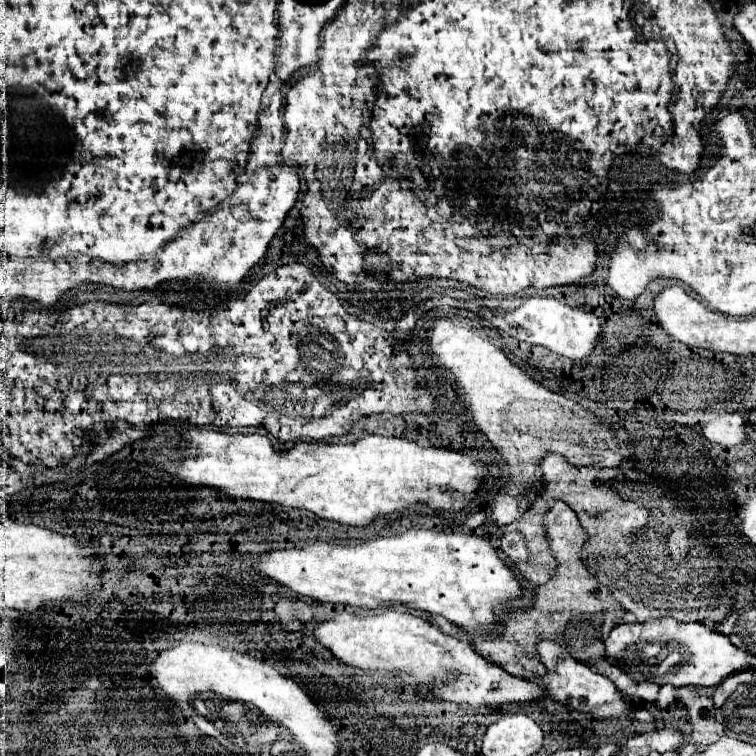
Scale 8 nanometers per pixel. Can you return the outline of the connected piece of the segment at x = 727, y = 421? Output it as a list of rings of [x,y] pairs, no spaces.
[[[726,414],[716,418],[714,422],[708,422],[702,426],[702,432],[710,442],[724,444],[726,447],[736,446],[748,440],[746,420],[738,414]]]

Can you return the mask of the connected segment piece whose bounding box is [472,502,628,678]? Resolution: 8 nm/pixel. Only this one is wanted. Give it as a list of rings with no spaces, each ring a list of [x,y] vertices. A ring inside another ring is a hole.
[[[556,502],[554,508],[546,512],[544,522],[550,548],[558,560],[558,572],[548,584],[540,586],[538,598],[534,600],[532,608],[504,614],[504,636],[490,638],[488,634],[480,632],[472,634],[474,648],[480,654],[496,660],[506,672],[518,678],[544,676],[544,664],[536,654],[536,642],[540,642],[540,638],[548,638],[562,646],[566,638],[566,646],[570,646],[570,654],[578,662],[588,662],[592,658],[608,658],[604,650],[604,638],[616,624],[622,624],[628,618],[628,610],[620,606],[616,598],[612,598],[612,592],[606,586],[596,582],[596,578],[586,570],[580,560],[580,550],[584,548],[588,534],[580,526],[576,514],[564,502]]]

